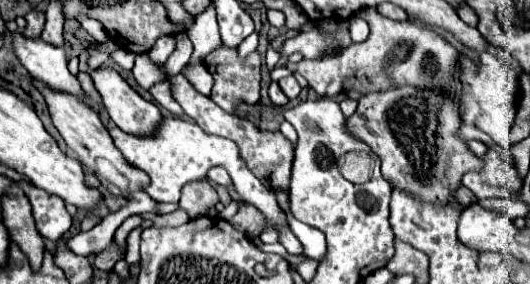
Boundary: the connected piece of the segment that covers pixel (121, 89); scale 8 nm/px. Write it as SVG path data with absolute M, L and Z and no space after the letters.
M80 68L82 72L88 72L96 90L100 92L102 100L106 102L106 112L112 118L112 122L128 132L128 134L136 134L136 136L146 136L150 132L154 132L154 128L158 126L158 122L162 120L162 114L158 110L156 104L144 100L114 68L98 68L98 70L90 70L90 68Z

